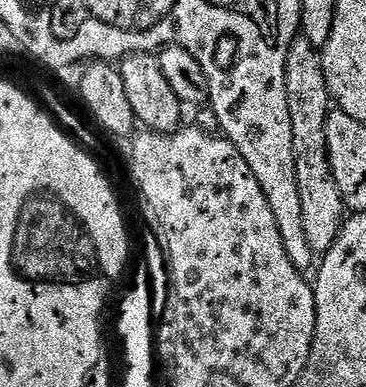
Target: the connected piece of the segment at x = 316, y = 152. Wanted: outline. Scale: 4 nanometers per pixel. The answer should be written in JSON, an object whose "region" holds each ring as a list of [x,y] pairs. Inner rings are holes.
{"region":[[[303,36],[293,39],[291,48],[287,52],[287,66],[285,68],[285,83],[287,84],[287,108],[291,108],[291,132],[293,133],[293,151],[295,152],[295,168],[297,169],[297,187],[299,200],[303,204],[303,228],[307,232],[307,240],[313,245],[314,251],[324,252],[333,247],[333,241],[343,225],[343,215],[346,213],[341,203],[339,188],[335,188],[333,173],[329,167],[329,149],[327,148],[327,120],[331,113],[331,99],[325,73],[321,67],[321,56],[318,47],[311,44]]]}

